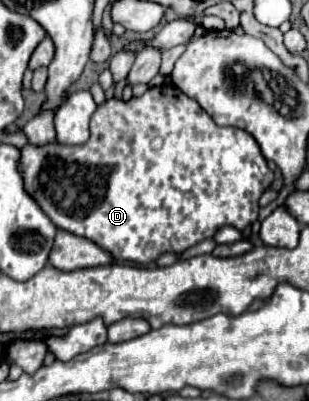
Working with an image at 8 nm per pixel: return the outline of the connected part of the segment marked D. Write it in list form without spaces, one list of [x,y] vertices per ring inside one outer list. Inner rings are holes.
[[[173,84],[165,86],[155,86],[149,88],[141,98],[131,98],[129,102],[111,98],[103,104],[99,104],[97,112],[91,118],[91,138],[81,144],[81,146],[67,146],[67,144],[47,144],[47,146],[33,146],[27,144],[21,148],[21,172],[25,180],[25,190],[37,200],[37,204],[43,208],[43,212],[51,218],[51,222],[57,228],[63,228],[67,232],[73,232],[77,236],[83,236],[91,242],[95,242],[99,248],[109,252],[113,260],[117,262],[135,262],[135,264],[149,264],[155,262],[159,254],[163,252],[183,252],[191,248],[193,244],[211,238],[219,228],[223,226],[235,226],[237,230],[245,230],[249,224],[257,220],[259,214],[259,196],[271,186],[273,182],[273,172],[267,168],[267,160],[263,158],[255,138],[241,130],[241,128],[231,128],[231,126],[217,126],[209,114],[189,96],[185,96],[179,88]]]

